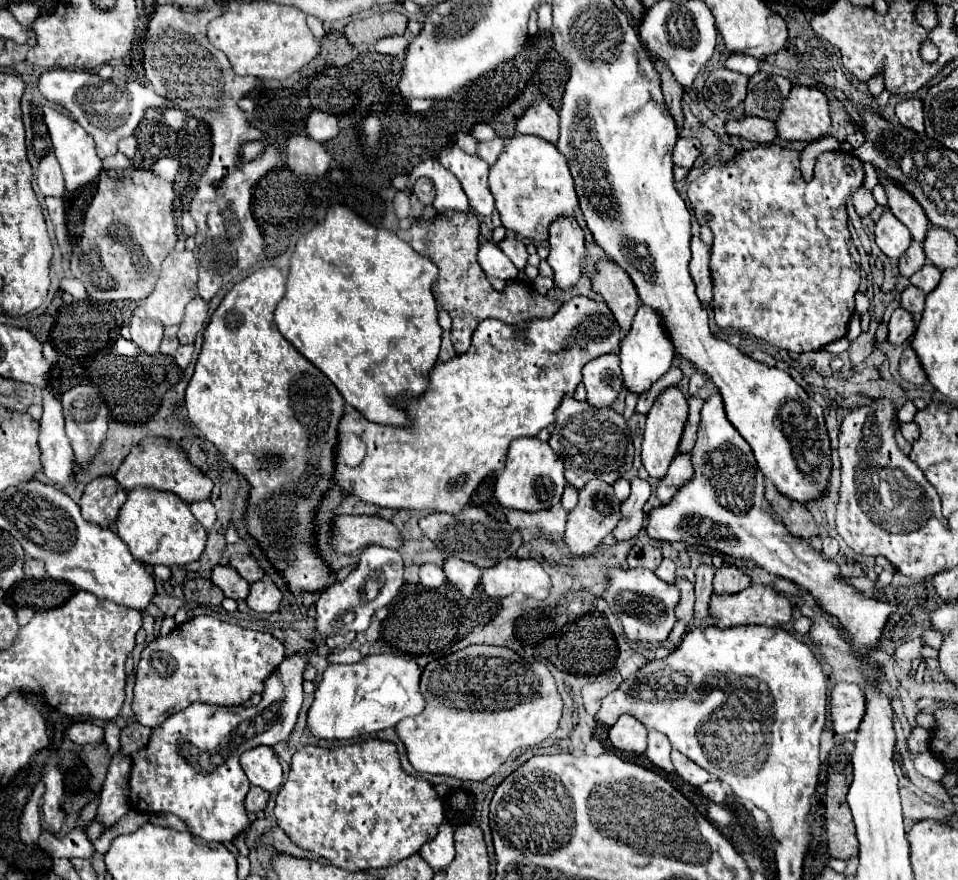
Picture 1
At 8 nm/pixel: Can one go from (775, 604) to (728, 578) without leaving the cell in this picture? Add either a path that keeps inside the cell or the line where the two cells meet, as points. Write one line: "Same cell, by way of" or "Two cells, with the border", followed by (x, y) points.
Two cells, with the border (713, 594), (715, 594), (715, 596), (732, 596), (736, 593), (740, 593), (740, 591), (743, 591), (744, 589), (747, 589), (751, 584)

